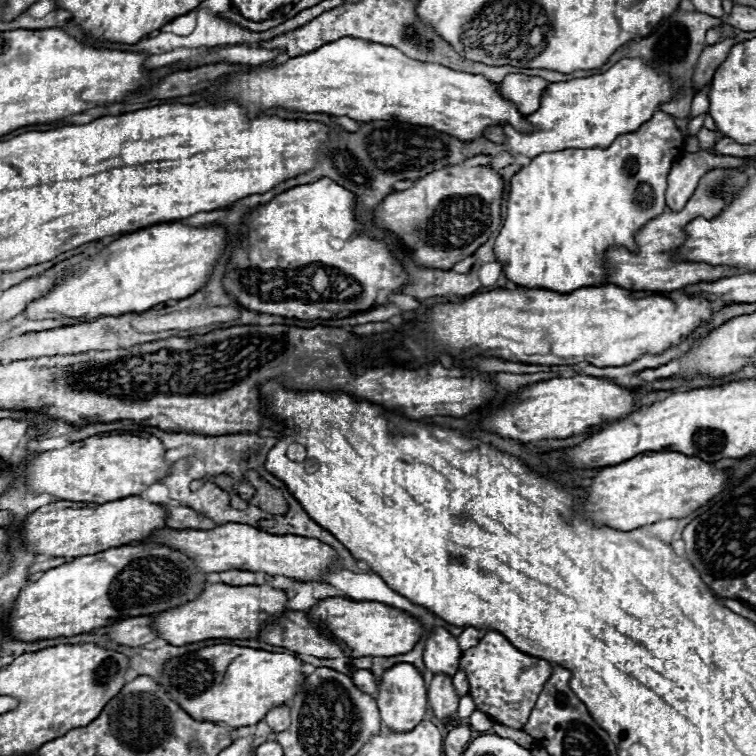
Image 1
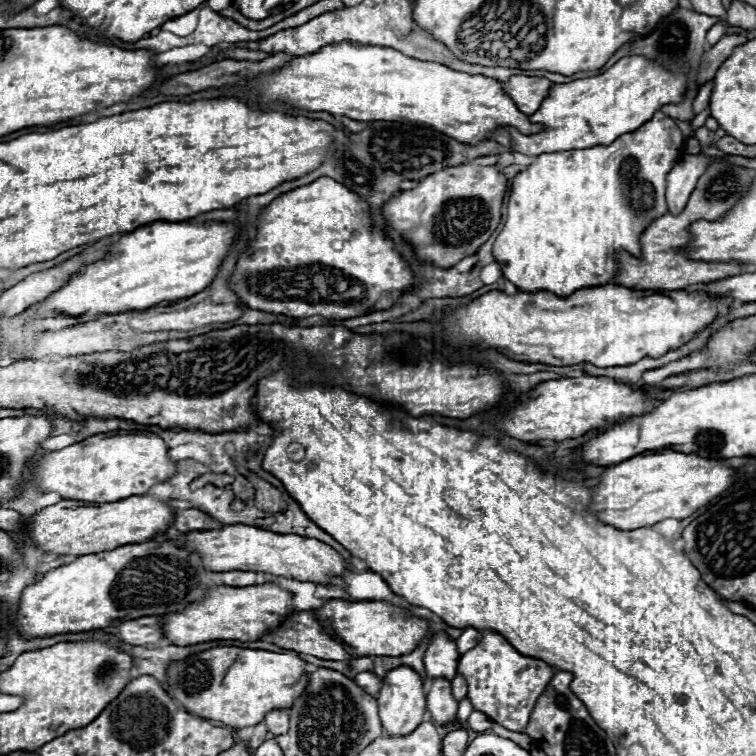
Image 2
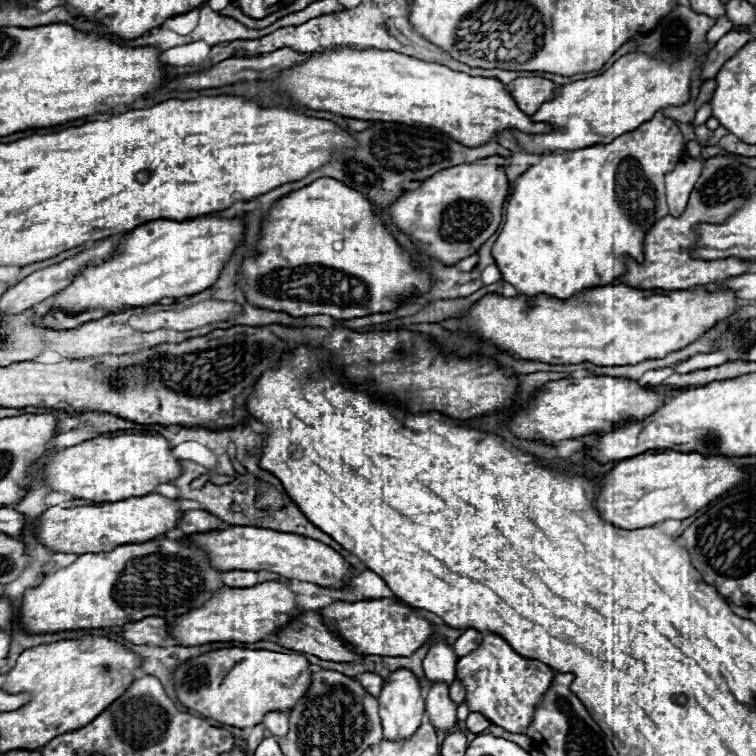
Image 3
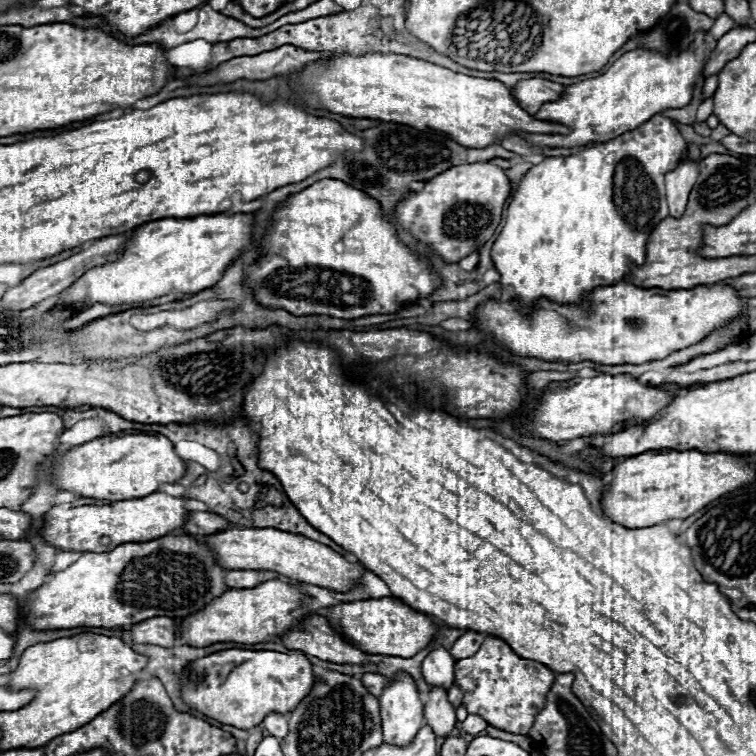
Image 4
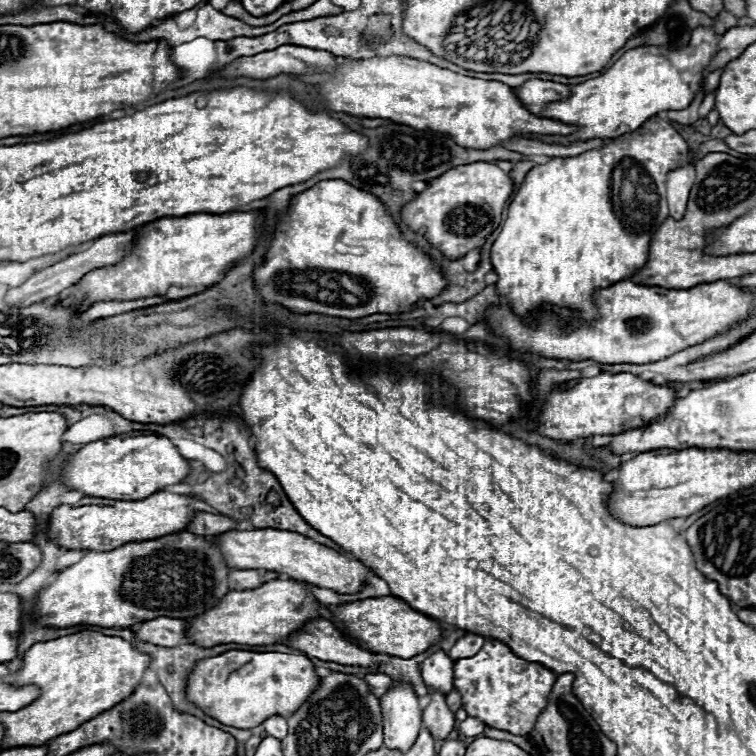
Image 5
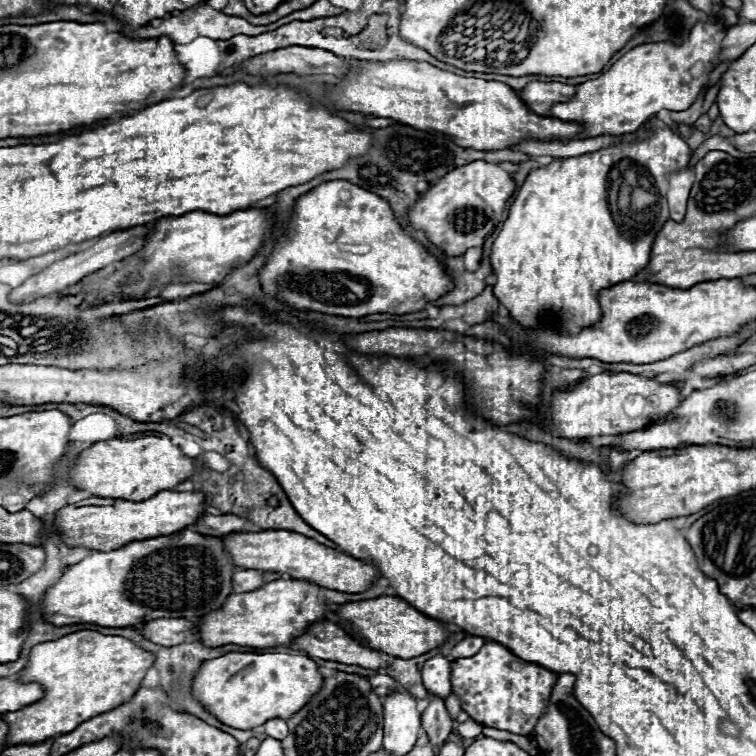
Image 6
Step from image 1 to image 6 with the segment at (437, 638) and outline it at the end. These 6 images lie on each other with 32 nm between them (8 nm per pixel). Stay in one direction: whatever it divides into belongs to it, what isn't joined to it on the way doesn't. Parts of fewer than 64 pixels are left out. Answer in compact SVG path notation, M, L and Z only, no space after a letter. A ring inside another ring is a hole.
M436 654L434 658L426 660L422 666L422 680L430 694L446 698L452 692L450 660L446 660L442 654Z

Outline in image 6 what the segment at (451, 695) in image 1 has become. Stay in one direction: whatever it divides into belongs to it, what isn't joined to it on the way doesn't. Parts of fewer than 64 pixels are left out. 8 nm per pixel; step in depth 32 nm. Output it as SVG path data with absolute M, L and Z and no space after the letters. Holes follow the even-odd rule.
M432 696L428 708L422 712L422 728L426 730L430 742L444 744L454 728L454 718L448 714L444 700L438 700L438 696Z

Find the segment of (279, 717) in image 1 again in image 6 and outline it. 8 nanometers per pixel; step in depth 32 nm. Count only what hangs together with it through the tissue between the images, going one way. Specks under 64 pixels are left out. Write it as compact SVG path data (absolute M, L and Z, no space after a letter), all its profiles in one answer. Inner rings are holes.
M272 718L272 720L268 720L268 722L264 724L264 732L266 732L268 736L276 738L276 740L286 738L286 734L288 734L286 720L282 720L282 718Z

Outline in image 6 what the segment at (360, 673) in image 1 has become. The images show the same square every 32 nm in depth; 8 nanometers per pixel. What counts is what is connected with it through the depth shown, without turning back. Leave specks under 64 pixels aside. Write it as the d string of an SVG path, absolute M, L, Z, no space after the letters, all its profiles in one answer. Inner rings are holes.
M376 674L376 676L370 676L368 680L370 680L370 686L372 686L372 690L374 690L376 696L384 696L384 694L388 694L388 692L392 692L392 690L396 690L400 686L388 674Z

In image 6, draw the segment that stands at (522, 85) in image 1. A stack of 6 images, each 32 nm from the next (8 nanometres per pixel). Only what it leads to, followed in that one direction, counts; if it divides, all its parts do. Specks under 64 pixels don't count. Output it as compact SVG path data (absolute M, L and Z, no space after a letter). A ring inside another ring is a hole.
M528 82L522 90L518 90L524 104L534 114L546 114L552 104L568 102L574 96L574 86L560 84L560 82Z

